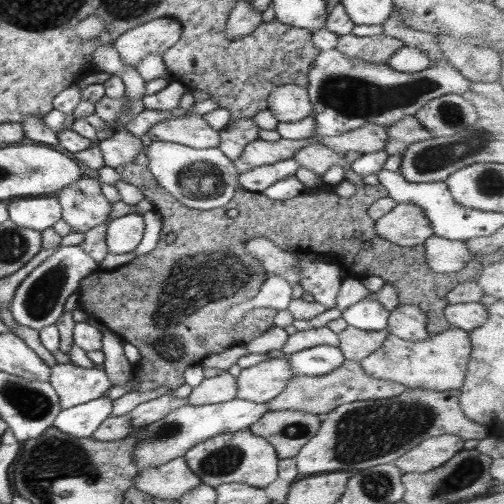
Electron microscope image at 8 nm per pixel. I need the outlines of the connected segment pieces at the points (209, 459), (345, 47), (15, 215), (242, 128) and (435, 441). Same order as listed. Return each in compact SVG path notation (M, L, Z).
M248 429L220 434L184 453L188 468L208 486L216 488L221 484L246 483L256 488L266 488L279 476L278 455L274 447L264 438L255 436Z
M350 33L340 36L335 49L350 58L359 58L376 64L387 64L390 57L398 52L403 45L400 39L386 36L383 33L372 37L356 36Z
M56 197L14 198L14 202L7 202L7 211L9 219L18 226L40 232L53 228L53 224L61 219L61 204Z
M253 118L231 119L226 128L219 131L219 149L230 160L237 160L244 147L258 139L258 135L259 128Z
M455 435L434 436L399 456L394 464L403 473L428 472L441 467L457 452L463 451L464 444L465 441Z

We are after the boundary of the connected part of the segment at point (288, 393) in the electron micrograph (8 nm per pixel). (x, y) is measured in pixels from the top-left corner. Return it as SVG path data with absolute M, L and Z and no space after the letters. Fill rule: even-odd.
M345 360L340 368L336 368L336 370L332 370L326 375L294 376L288 381L286 388L278 396L266 402L266 404L268 411L297 410L323 417L326 413L334 411L341 404L361 400L389 399L402 394L404 389L405 386L402 384L370 378L360 368L359 362Z

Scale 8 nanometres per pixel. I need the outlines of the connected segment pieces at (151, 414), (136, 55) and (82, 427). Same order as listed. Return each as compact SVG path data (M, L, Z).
M168 392L158 398L153 398L148 402L139 404L126 416L134 427L142 427L161 420L167 414L170 414L170 412L177 408L182 408L185 404L188 404L186 399L176 398L172 392Z
M156 18L121 34L113 44L121 60L136 68L143 56L151 52L166 55L179 41L182 32L182 25L176 19Z
M102 396L84 404L61 410L54 419L53 426L75 438L92 438L98 426L108 417L113 400Z

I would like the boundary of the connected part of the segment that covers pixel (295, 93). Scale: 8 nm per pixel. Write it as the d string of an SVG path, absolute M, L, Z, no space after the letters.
M294 84L273 88L268 97L268 110L279 122L298 122L313 114L307 89Z

